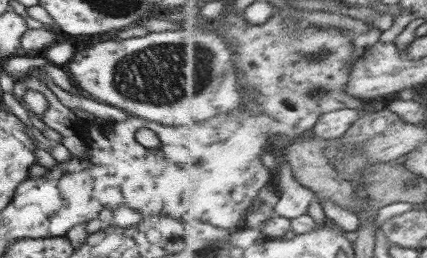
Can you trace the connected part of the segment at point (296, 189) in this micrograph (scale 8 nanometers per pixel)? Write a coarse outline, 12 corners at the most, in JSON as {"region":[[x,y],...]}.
{"region":[[284,156],[283,194],[276,211],[296,219],[310,211],[317,193],[297,180]]}

